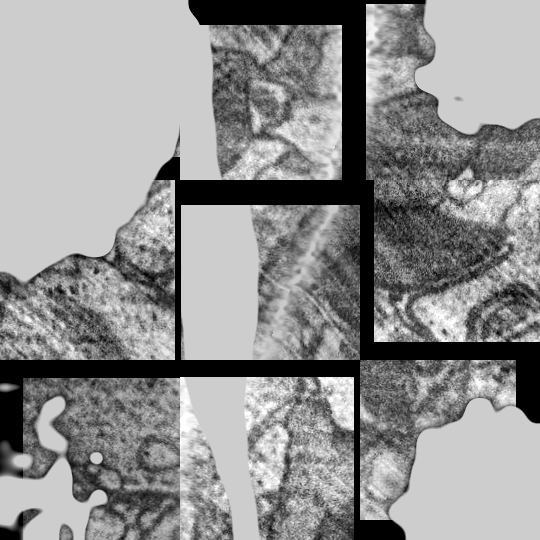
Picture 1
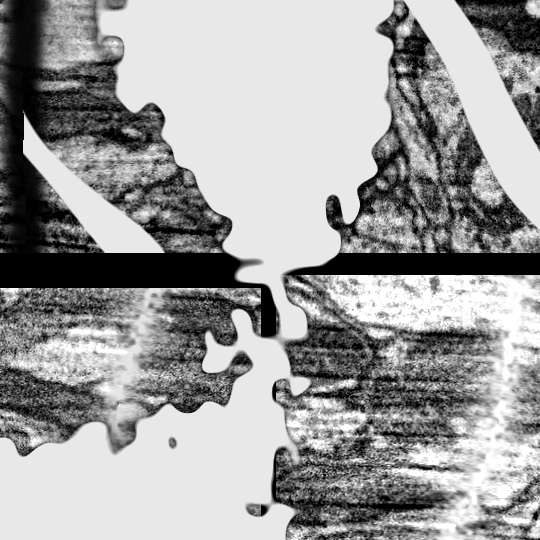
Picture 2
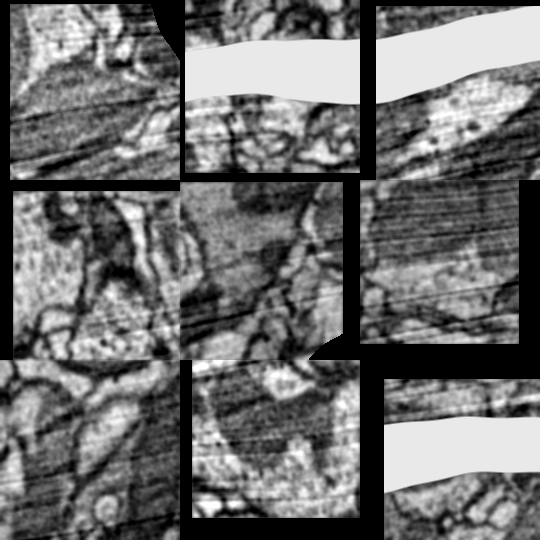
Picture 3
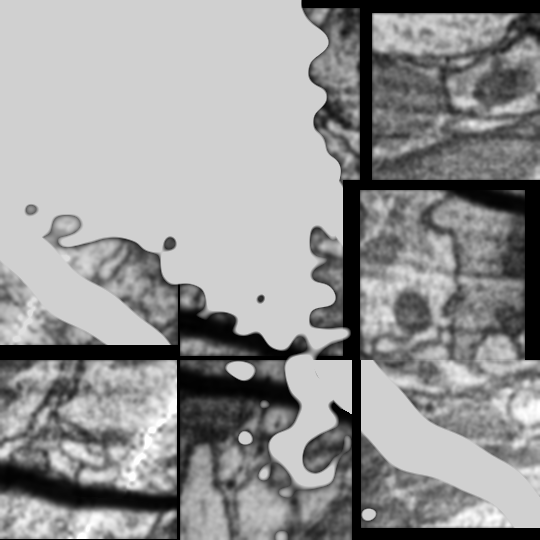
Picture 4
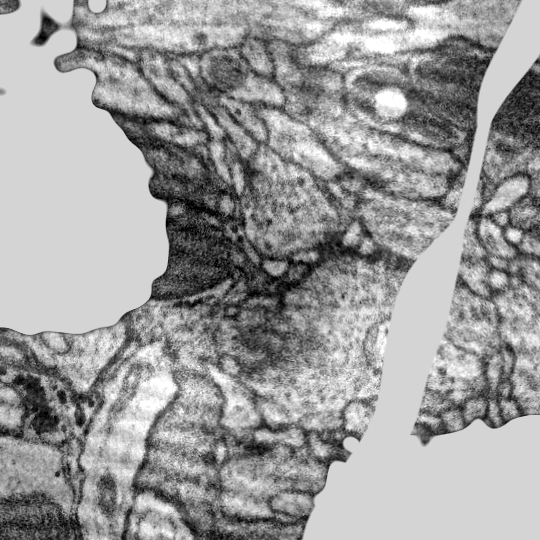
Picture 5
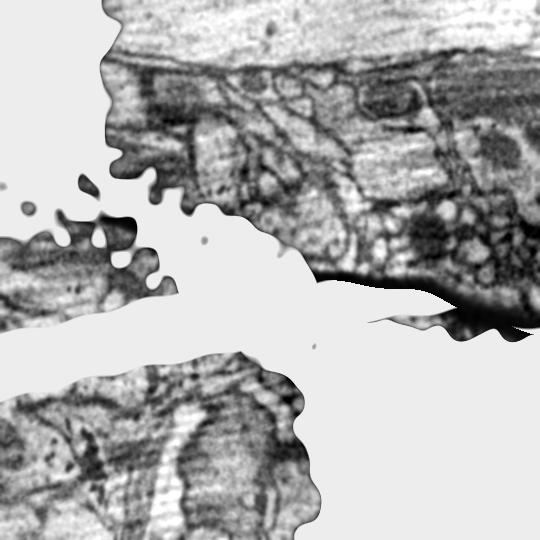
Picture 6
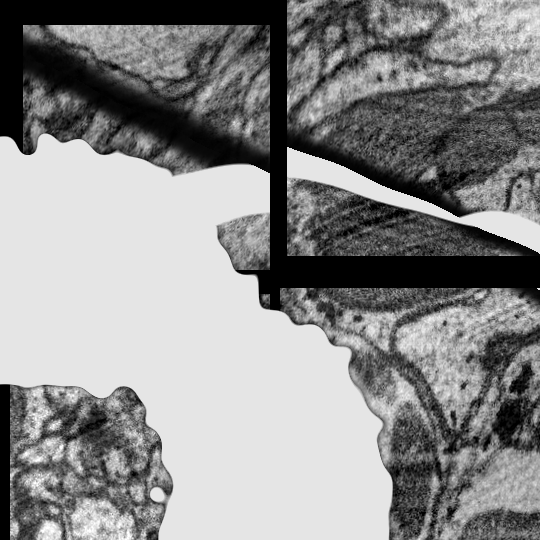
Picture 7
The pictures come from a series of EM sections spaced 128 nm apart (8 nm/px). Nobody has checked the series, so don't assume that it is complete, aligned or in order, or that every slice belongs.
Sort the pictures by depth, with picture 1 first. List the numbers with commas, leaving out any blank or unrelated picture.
1, 7, 5, 6, 4, 2, 3

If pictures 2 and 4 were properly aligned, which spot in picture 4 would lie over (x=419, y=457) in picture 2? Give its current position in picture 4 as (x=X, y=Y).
(x=439, y=173)

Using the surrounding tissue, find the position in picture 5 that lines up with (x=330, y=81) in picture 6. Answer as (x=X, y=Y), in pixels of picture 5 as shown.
(x=311, y=75)

